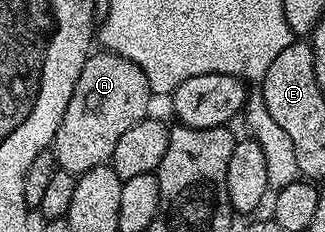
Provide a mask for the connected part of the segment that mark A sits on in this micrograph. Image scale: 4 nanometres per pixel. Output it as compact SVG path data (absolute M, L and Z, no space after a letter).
M99 50L88 56L81 70L81 78L77 78L77 84L73 86L73 98L69 98L69 106L65 106L65 118L61 118L61 126L55 135L53 153L56 165L62 171L78 174L93 170L93 166L98 164L108 163L113 154L113 146L117 146L121 134L125 134L129 126L137 126L137 122L148 119L151 87L153 84L148 73L143 72L139 64L129 62L115 52Z

